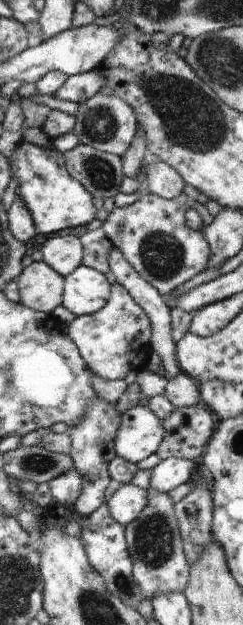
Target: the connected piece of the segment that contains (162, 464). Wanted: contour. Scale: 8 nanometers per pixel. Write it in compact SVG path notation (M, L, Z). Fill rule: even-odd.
M185 458L162 459L151 470L150 487L159 492L168 493L181 484L192 483L198 463Z

